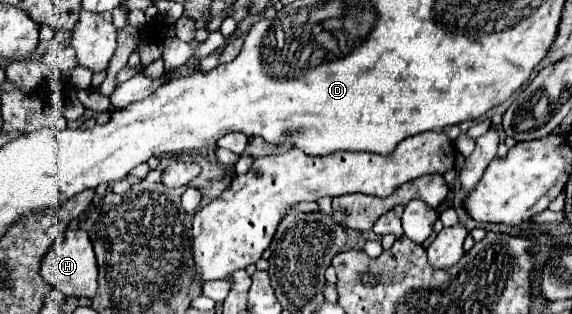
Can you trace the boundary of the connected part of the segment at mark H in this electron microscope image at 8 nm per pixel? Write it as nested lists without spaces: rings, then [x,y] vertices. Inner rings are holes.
[[[67,229],[63,243],[53,243],[49,253],[43,257],[39,275],[55,289],[59,289],[65,295],[77,295],[77,297],[93,297],[97,289],[97,261],[93,253],[93,245],[85,231],[81,229]]]

